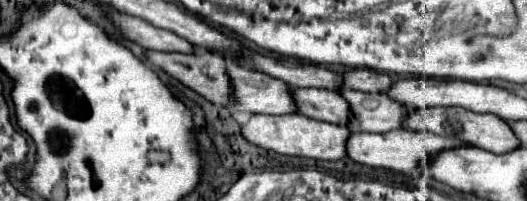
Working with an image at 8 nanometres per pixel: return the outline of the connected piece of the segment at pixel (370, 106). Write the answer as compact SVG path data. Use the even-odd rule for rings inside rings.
M345 90L343 98L349 102L353 110L353 120L345 124L345 128L355 132L389 132L401 126L401 118L407 114L407 106L391 100L383 92L359 92Z

